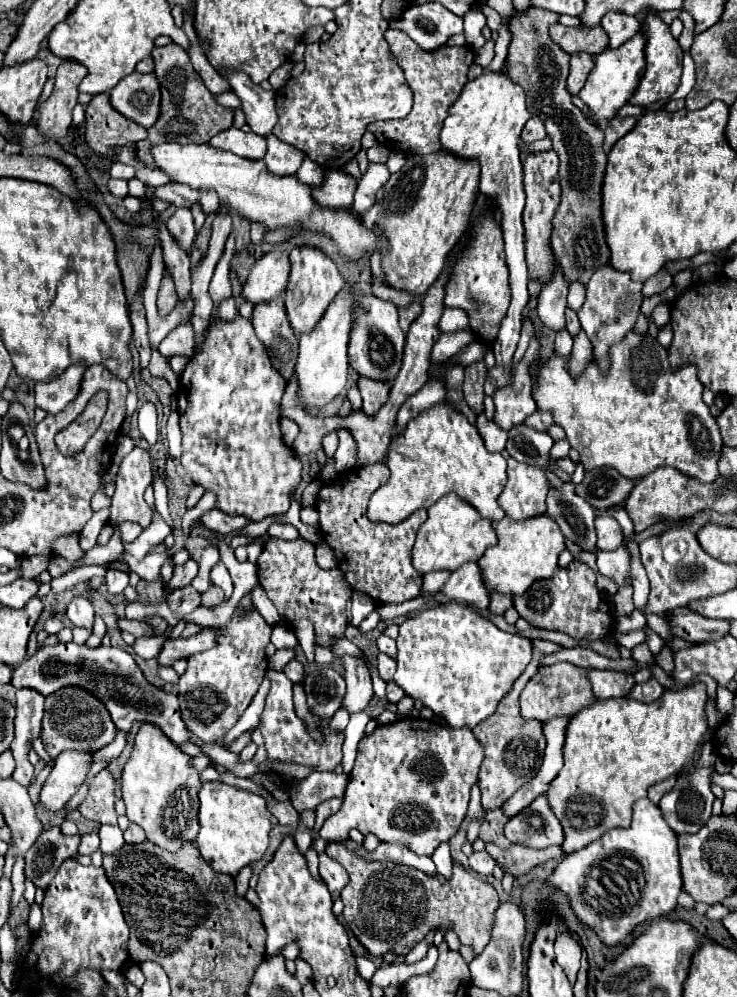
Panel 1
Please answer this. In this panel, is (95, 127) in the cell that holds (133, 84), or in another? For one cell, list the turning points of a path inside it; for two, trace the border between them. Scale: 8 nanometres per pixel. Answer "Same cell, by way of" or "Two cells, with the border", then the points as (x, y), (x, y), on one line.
Two cells, with the border (108, 94), (110, 105), (120, 115), (127, 117), (130, 121), (134, 121), (135, 124), (147, 128)

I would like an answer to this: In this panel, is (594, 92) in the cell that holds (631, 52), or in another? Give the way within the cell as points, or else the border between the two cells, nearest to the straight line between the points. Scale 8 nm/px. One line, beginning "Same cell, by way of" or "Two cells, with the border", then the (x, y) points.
Same cell, by way of (617, 74)

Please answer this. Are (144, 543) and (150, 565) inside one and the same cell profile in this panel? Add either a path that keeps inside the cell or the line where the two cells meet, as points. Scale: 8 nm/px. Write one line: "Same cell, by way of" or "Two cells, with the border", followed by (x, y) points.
Two cells, with the border (124, 551), (133, 555), (136, 559), (142, 560), (149, 552), (158, 549)

